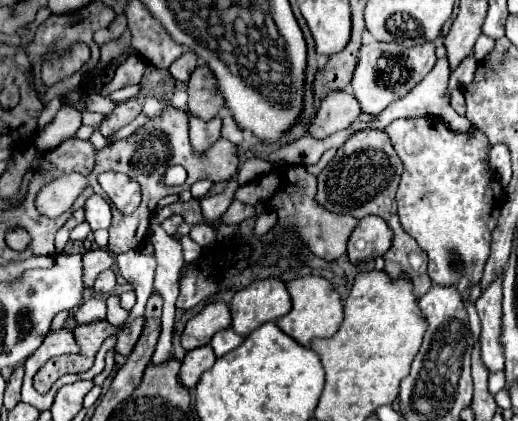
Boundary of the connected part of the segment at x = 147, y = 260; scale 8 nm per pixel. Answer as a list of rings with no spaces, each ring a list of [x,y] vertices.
[[[130,250],[126,254],[116,256],[116,266],[118,266],[120,276],[134,286],[137,296],[136,304],[130,310],[128,320],[122,325],[124,327],[138,316],[144,315],[148,298],[154,292],[152,282],[154,282],[156,258],[154,258],[154,254],[146,256],[138,250]]]

